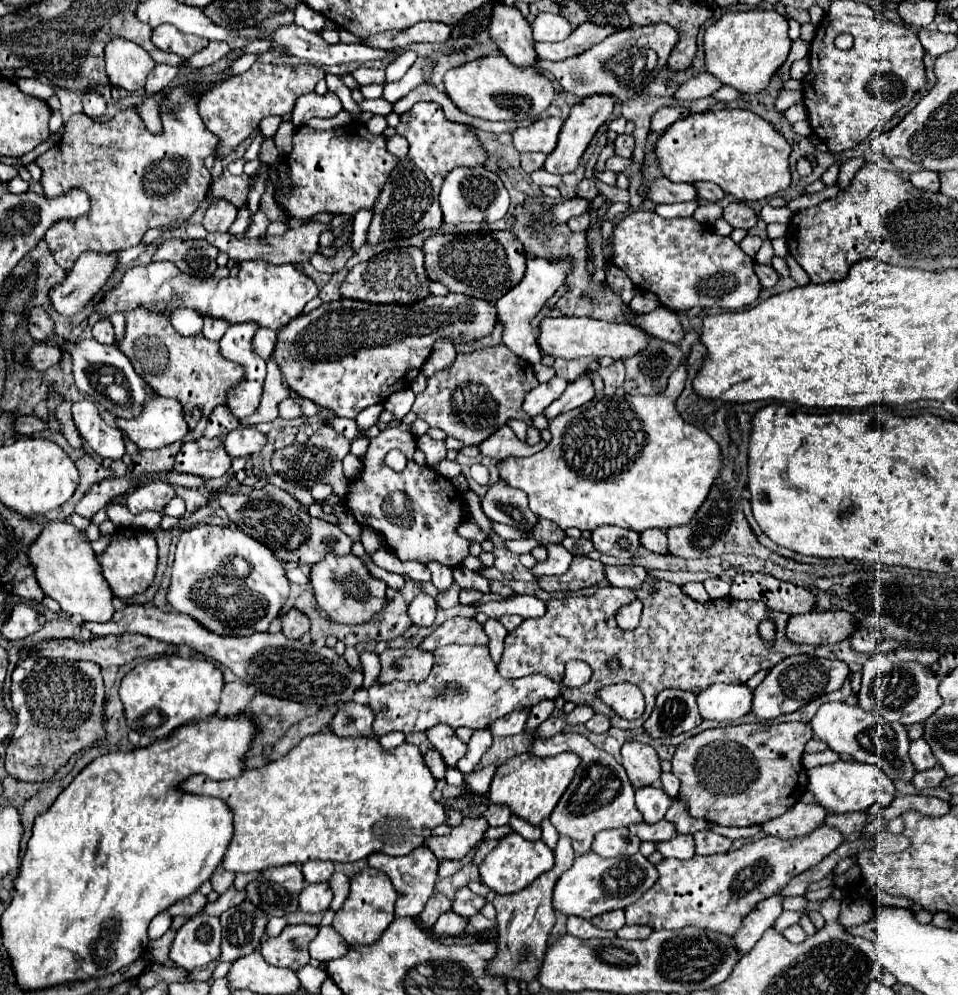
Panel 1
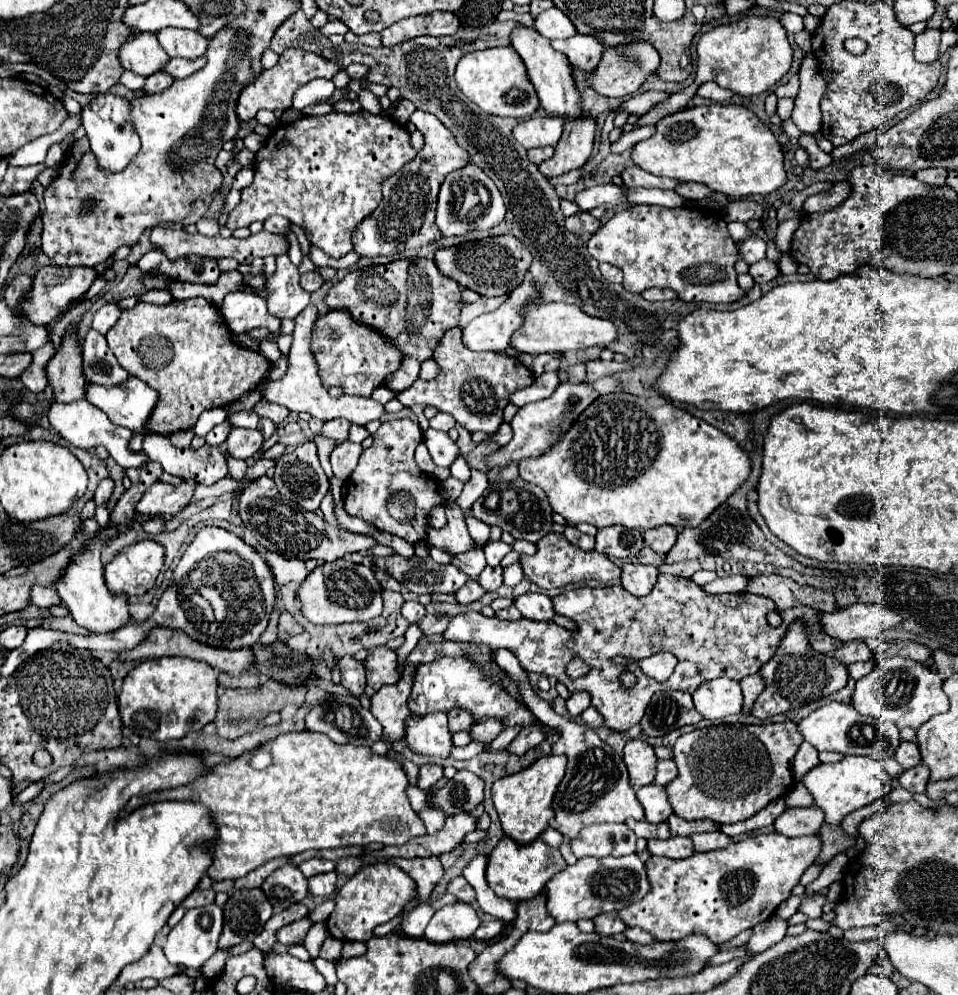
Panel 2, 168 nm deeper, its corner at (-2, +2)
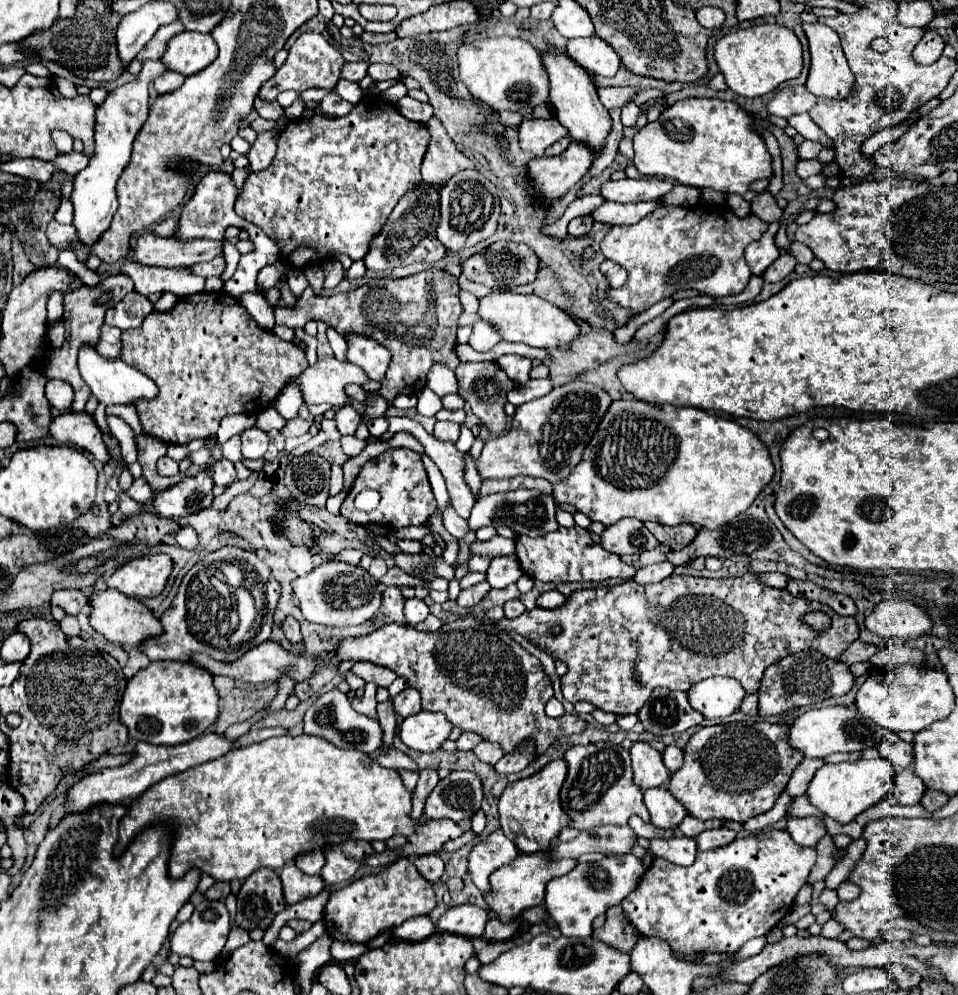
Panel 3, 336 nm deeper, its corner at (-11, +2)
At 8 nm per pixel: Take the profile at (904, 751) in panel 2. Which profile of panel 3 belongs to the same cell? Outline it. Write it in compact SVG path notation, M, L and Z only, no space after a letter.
M888 734L884 742L878 746L880 754L890 760L894 768L910 768L914 764L912 756L912 742L900 740L896 734Z

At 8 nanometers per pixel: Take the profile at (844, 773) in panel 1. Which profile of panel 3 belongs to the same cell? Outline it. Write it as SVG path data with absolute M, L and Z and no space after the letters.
M860 758L856 762L840 762L840 764L824 764L812 778L808 796L810 802L826 816L834 818L840 824L852 822L858 814L862 814L866 808L878 804L892 788L894 788L896 772L892 764L884 758L878 760L866 760Z

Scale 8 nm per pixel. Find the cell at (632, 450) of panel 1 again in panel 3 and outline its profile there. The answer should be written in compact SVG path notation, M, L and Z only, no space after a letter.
M624 398L610 404L598 430L584 448L582 460L572 468L570 476L552 486L558 504L572 504L578 512L604 526L612 526L630 516L666 526L688 522L696 528L716 530L744 512L772 476L774 466L768 450L748 428L698 408L676 408L672 404L654 406L644 400Z

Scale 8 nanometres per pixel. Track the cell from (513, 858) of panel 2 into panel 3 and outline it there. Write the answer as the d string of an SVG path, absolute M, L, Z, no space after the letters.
M550 850L536 852L536 854L518 854L510 864L492 872L492 876L490 876L492 890L488 894L484 894L484 900L488 902L490 910L498 914L498 918L502 922L514 920L514 918L518 918L518 914L522 910L542 904L544 894L546 894L546 884L552 878L558 878L558 876L564 876L566 872L572 872L574 866L576 866L576 860L572 860L572 858L552 860Z

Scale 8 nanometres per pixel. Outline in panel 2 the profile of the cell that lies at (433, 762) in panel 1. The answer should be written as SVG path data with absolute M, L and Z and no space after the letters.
M425 764L419 768L419 778L417 778L417 786L421 790L429 790L435 782L439 782L443 778L443 768L437 764Z

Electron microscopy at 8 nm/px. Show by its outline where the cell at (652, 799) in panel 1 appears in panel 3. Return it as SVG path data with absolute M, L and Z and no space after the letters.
M666 786L650 788L644 792L644 804L658 828L676 828L686 816L686 808L668 792Z

